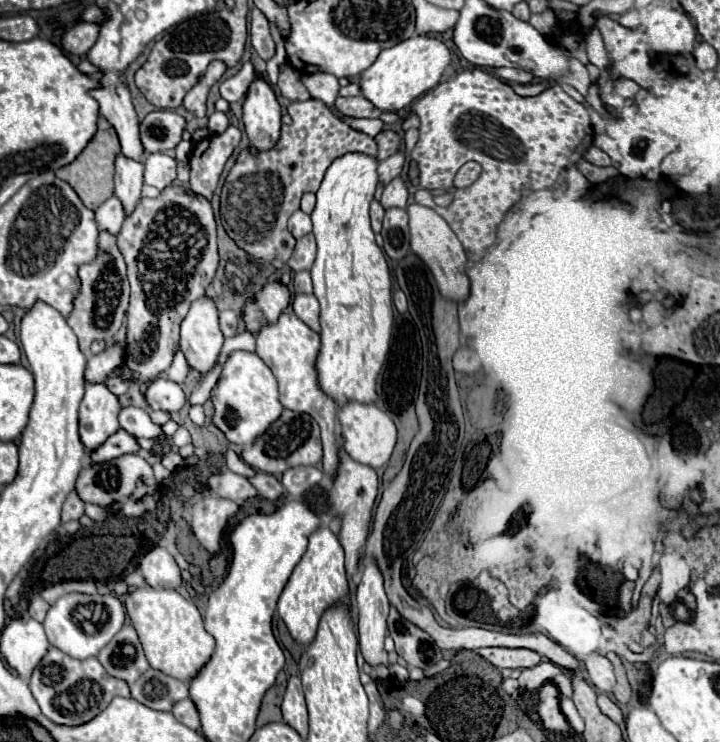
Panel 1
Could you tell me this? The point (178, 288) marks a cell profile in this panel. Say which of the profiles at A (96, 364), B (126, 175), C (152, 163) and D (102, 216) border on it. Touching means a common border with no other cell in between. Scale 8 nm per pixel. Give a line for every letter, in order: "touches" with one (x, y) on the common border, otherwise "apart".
A: touches (124, 354)
B: touches (134, 209)
C: touches (167, 186)
D: touches (121, 226)

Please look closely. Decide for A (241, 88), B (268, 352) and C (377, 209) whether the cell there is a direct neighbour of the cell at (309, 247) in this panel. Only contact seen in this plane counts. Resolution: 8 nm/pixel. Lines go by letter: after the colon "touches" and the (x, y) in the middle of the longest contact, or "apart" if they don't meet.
A: apart
B: apart
C: apart

